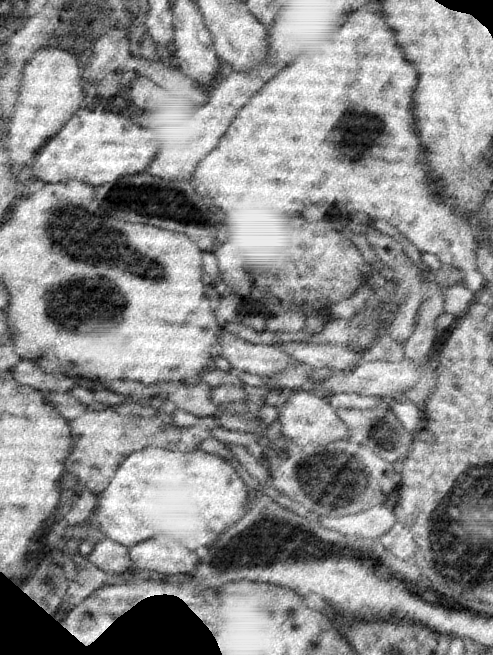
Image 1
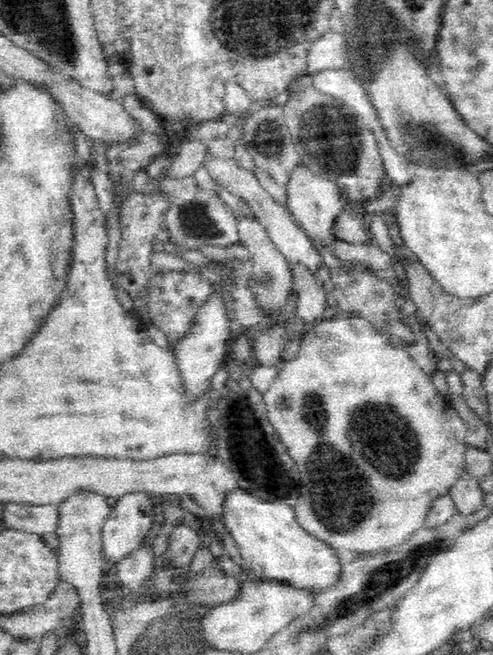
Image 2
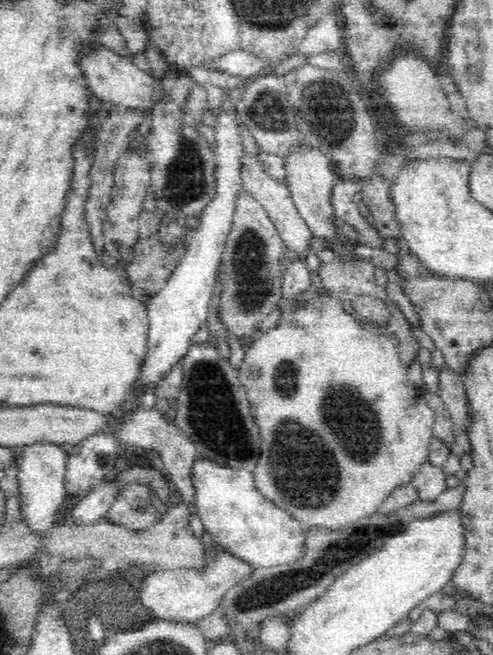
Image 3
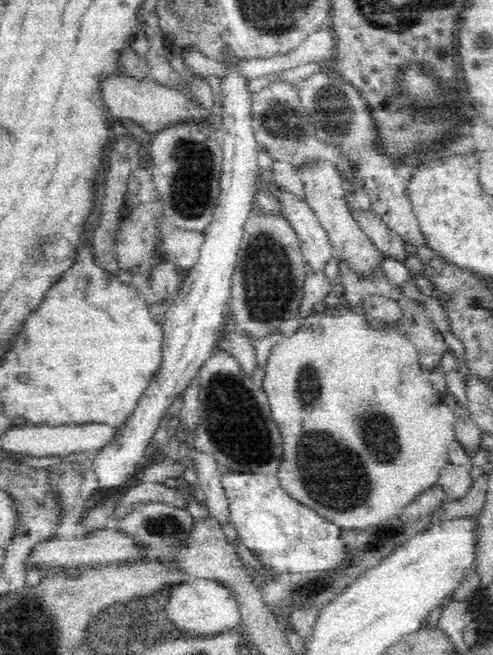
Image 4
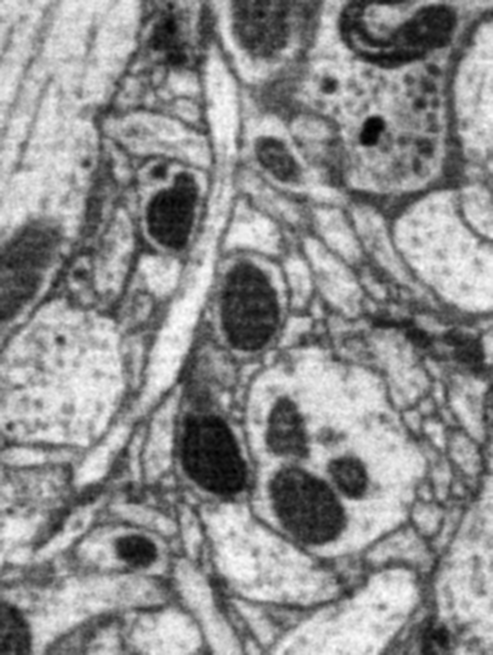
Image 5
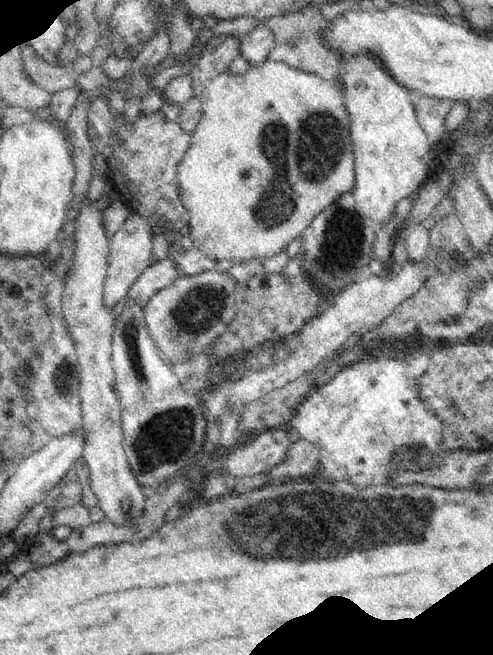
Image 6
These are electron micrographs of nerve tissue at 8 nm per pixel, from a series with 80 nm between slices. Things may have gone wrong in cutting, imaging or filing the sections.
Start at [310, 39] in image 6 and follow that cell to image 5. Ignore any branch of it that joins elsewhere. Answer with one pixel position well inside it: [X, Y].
[404, 547]

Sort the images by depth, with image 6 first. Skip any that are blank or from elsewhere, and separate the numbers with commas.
6, 5, 4, 3, 2, 1

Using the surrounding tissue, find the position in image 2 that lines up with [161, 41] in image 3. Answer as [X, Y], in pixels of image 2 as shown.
[156, 85]

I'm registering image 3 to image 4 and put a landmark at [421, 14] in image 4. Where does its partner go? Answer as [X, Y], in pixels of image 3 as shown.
[416, 15]

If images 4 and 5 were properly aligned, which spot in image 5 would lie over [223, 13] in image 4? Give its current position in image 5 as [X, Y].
[212, 39]

